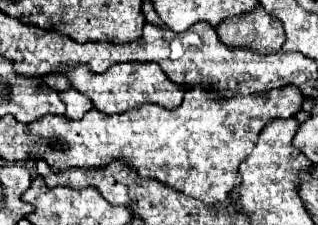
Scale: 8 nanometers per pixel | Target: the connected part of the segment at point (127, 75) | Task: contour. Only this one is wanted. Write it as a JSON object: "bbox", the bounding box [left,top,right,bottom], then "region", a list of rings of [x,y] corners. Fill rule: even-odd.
{"bbox":[64,63,184,115],"region":[[[120,63],[120,65],[112,65],[104,73],[88,73],[86,65],[78,65],[74,69],[64,71],[64,75],[72,81],[72,85],[80,93],[84,93],[92,99],[92,103],[98,111],[108,113],[108,115],[124,113],[124,111],[136,109],[144,103],[156,103],[160,107],[174,109],[182,103],[182,97],[184,97],[184,91],[180,87],[176,87],[172,81],[168,81],[164,71],[152,63]]]}

